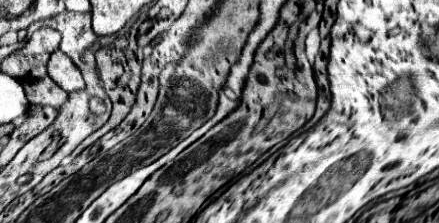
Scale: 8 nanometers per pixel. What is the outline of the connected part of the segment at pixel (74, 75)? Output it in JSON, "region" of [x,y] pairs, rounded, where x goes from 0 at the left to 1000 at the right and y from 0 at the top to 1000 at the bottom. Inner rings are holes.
{"region":[[[128,220],[114,247],[109,274],[109,336],[118,345],[118,363],[128,363],[128,381],[137,381],[146,408],[164,417],[164,408],[182,408],[191,399],[191,354],[182,309],[169,291],[169,274],[141,238],[137,220]]]}

